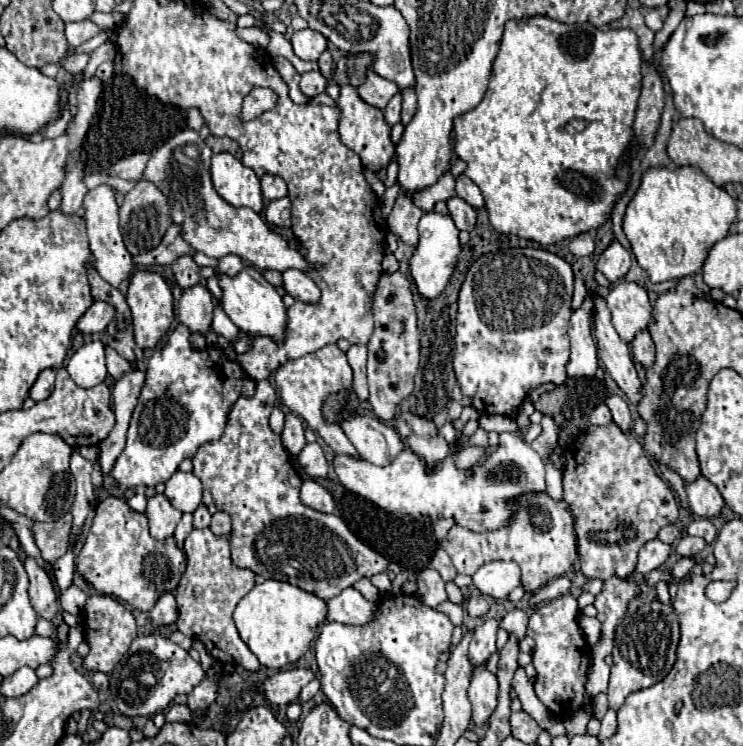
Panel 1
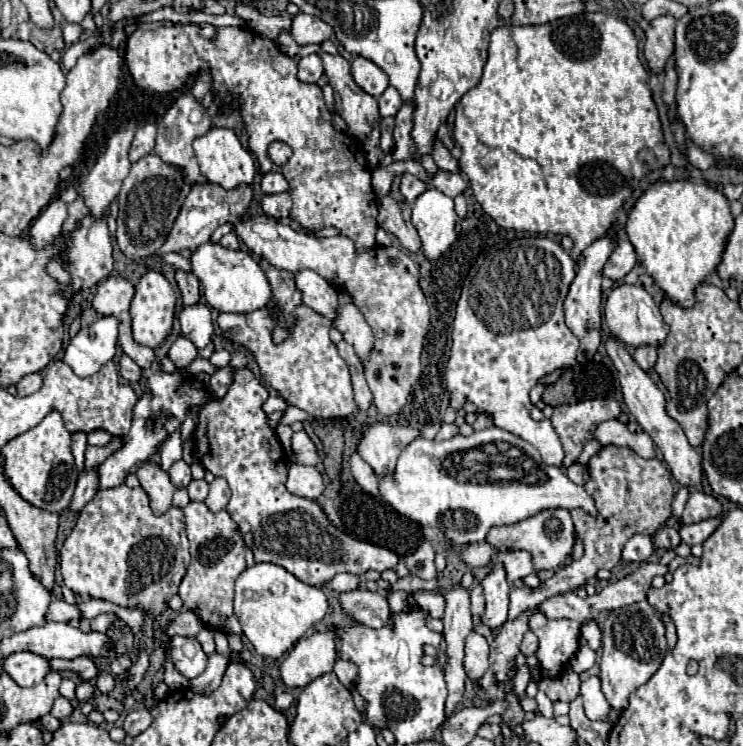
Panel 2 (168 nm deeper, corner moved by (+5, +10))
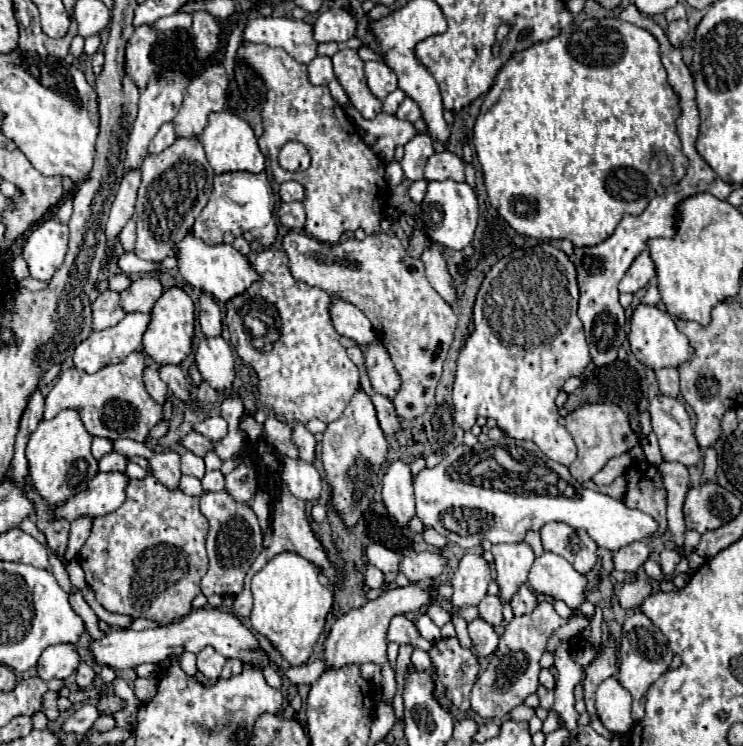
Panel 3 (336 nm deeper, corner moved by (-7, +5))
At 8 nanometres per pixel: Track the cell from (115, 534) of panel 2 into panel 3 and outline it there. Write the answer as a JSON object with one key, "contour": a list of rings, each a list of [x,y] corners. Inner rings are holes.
{"contour":[[[148,468],[148,474],[146,474],[146,478],[142,478],[142,480],[130,480],[130,484],[126,486],[126,500],[124,500],[124,504],[118,508],[118,510],[114,510],[114,512],[110,512],[110,514],[106,514],[106,516],[102,516],[102,518],[96,518],[94,522],[92,522],[92,530],[90,530],[90,536],[88,536],[88,540],[86,540],[86,544],[82,546],[82,550],[80,550],[80,566],[84,568],[84,572],[86,572],[86,582],[88,582],[88,586],[94,590],[94,594],[96,594],[96,600],[108,610],[108,612],[114,612],[114,614],[128,614],[128,616],[132,616],[132,618],[150,618],[150,620],[156,620],[156,622],[160,622],[160,624],[172,624],[172,622],[176,622],[176,620],[180,620],[180,618],[184,618],[184,616],[188,616],[190,612],[192,612],[192,600],[200,594],[200,578],[206,574],[206,570],[208,570],[208,556],[206,556],[206,548],[204,548],[204,544],[206,544],[206,534],[208,534],[208,518],[204,518],[204,514],[200,514],[200,506],[198,506],[198,496],[186,496],[182,490],[168,490],[164,484],[160,484],[158,480],[156,480],[156,476],[152,474],[152,470]]]}

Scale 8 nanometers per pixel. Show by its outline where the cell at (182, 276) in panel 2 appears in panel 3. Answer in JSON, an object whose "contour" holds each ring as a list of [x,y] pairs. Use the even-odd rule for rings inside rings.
{"contour":[[[208,294],[200,296],[200,326],[206,338],[222,336],[222,312],[216,300]]]}

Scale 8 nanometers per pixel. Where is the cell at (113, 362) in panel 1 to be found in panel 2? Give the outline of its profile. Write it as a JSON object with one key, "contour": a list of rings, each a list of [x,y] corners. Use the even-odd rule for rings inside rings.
{"contour":[[[120,355],[120,359],[118,359],[118,371],[128,381],[138,381],[142,377],[142,369],[128,355]]]}

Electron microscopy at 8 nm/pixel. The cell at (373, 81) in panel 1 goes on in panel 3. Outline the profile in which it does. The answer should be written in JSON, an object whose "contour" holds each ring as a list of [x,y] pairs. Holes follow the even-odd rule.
{"contour":[[[366,62],[366,80],[370,92],[380,100],[398,88],[396,74],[382,62]]]}

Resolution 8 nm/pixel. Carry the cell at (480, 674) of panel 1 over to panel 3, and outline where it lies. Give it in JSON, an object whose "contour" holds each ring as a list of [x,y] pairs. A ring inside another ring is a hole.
{"contour":[[[476,618],[472,622],[468,622],[468,634],[474,642],[474,652],[478,656],[488,656],[492,652],[496,652],[496,646],[498,646],[498,634],[494,632],[494,628],[484,622],[482,618]]]}

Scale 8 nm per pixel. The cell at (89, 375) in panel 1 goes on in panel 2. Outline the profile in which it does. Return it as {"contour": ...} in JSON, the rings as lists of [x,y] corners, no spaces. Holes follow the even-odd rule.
{"contour":[[[100,317],[96,323],[80,329],[78,335],[70,339],[64,353],[64,363],[68,363],[78,377],[90,377],[106,361],[114,359],[116,337],[118,337],[118,319]]]}

